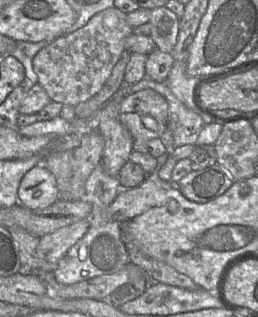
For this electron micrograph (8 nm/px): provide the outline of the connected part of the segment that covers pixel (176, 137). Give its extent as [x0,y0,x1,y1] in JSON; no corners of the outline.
[124,78,207,155]

